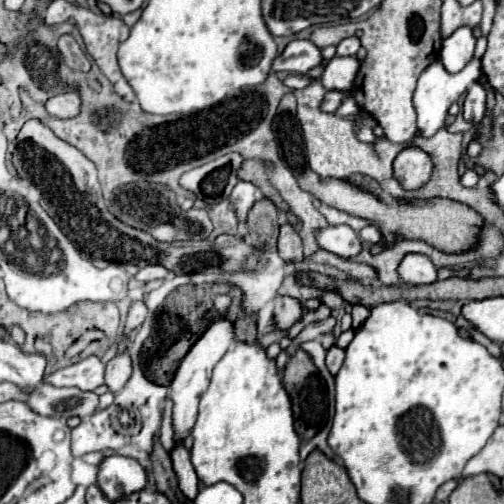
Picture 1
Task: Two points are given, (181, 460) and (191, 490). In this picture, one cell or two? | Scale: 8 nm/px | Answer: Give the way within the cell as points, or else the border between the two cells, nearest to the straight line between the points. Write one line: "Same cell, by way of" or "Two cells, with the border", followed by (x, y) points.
Same cell, by way of (185, 475)

